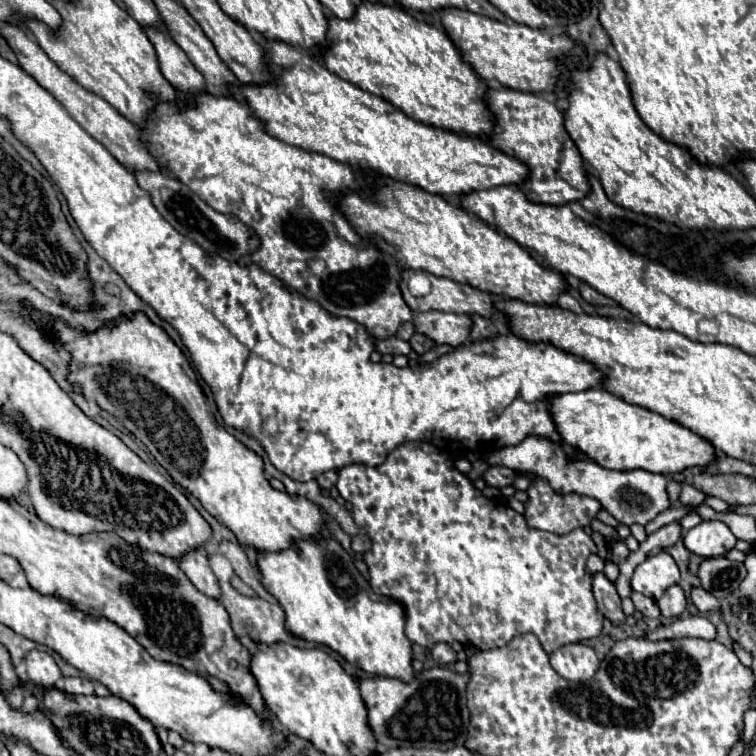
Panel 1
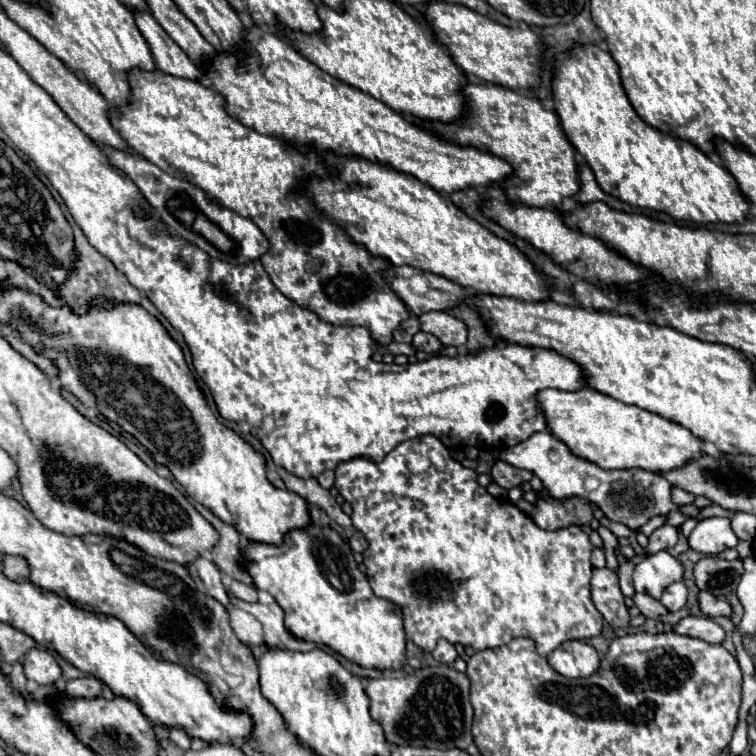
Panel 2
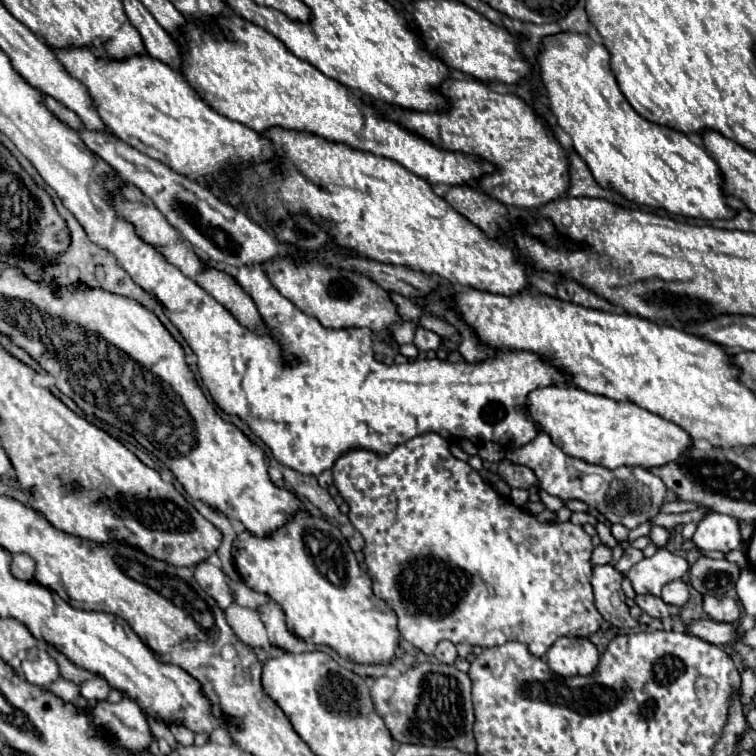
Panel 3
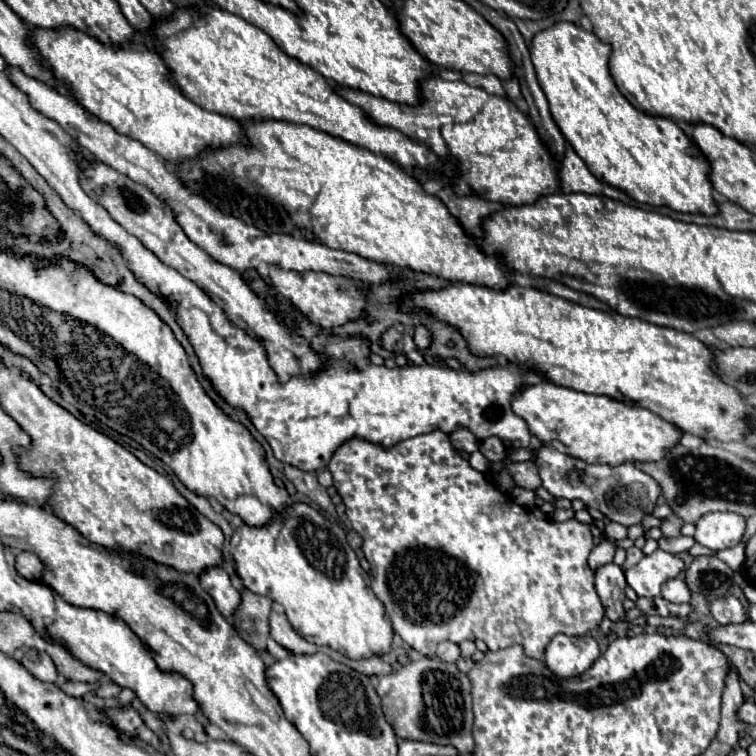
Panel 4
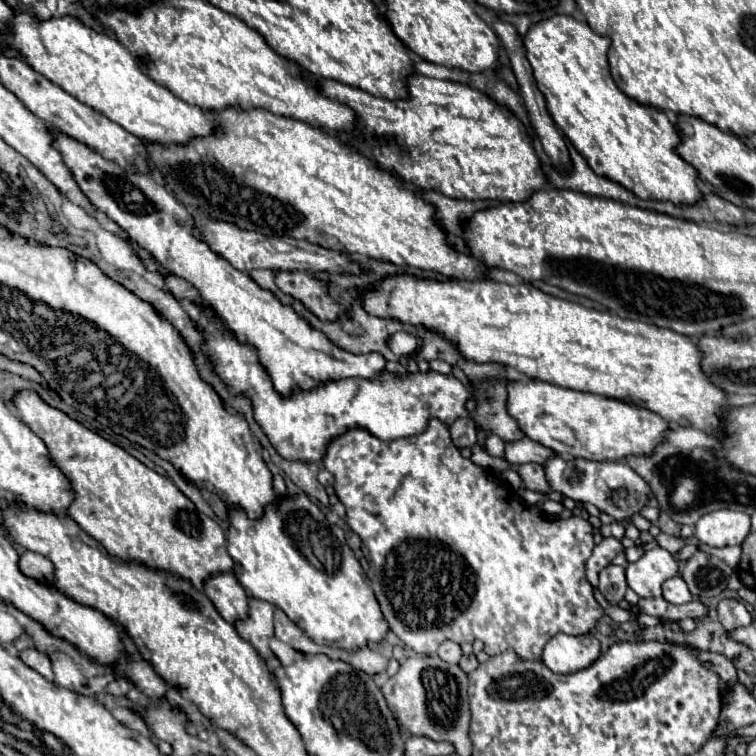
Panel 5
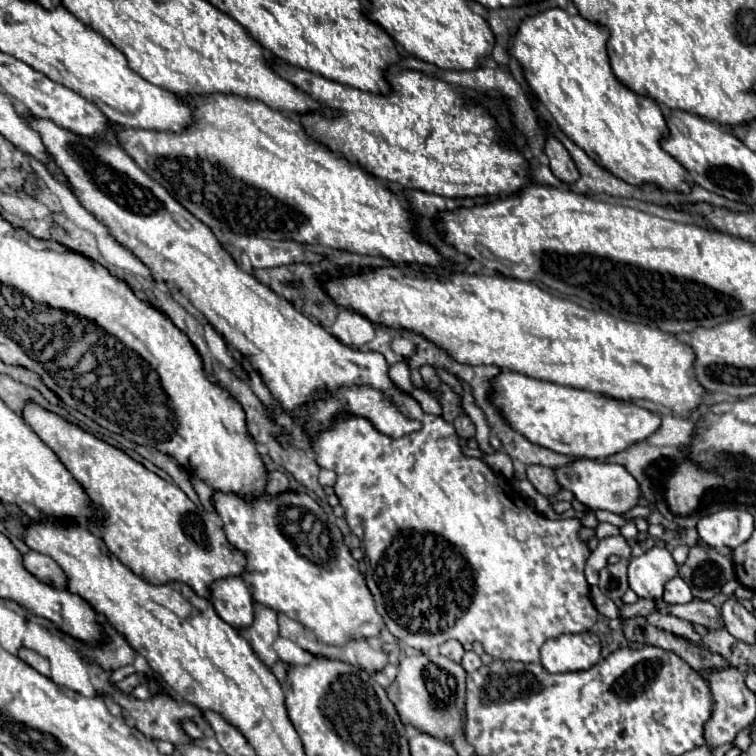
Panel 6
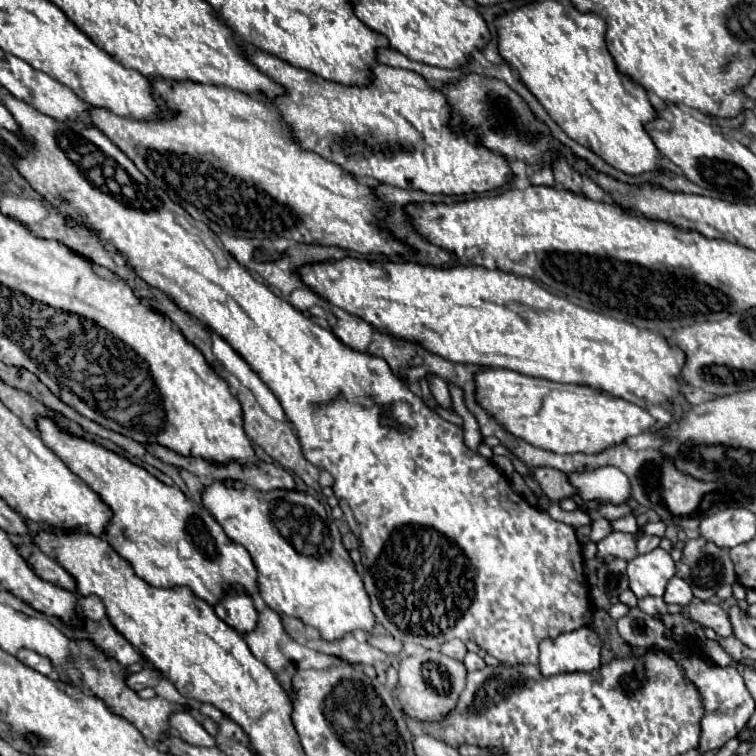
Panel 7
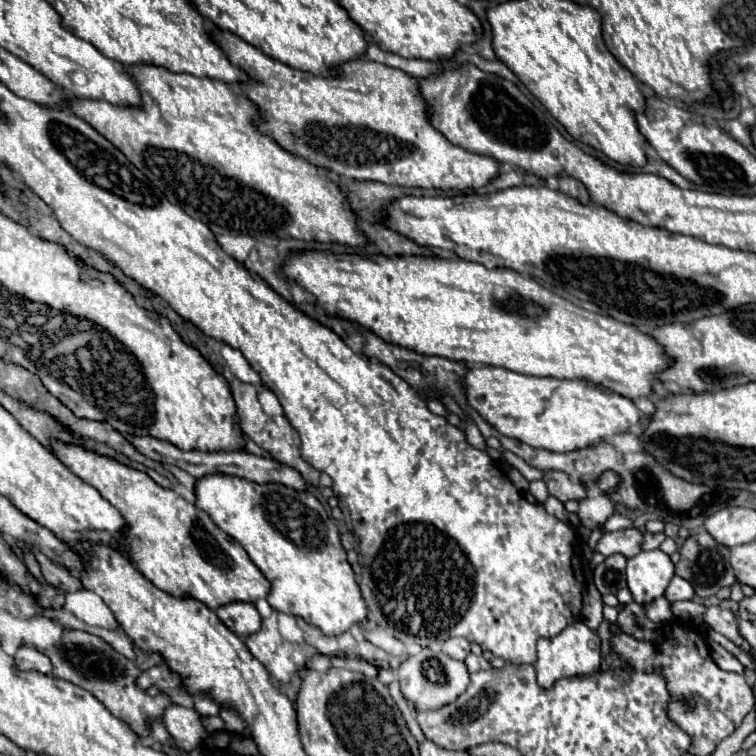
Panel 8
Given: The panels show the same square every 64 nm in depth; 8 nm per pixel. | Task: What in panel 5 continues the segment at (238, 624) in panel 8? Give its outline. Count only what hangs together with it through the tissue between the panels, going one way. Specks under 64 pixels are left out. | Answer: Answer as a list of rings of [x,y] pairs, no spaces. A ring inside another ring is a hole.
[[[232,572],[208,578],[204,592],[226,622],[234,624],[236,620],[248,618],[248,594]]]

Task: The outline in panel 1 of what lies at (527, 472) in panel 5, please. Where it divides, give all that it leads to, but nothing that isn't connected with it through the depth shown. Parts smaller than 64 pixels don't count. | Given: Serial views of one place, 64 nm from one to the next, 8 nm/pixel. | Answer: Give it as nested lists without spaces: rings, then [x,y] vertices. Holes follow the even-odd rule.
[[[490,466],[484,476],[488,486],[496,486],[496,488],[504,488],[504,486],[512,486],[514,480],[516,480],[516,472],[510,470],[510,468],[504,468],[504,466]]]

